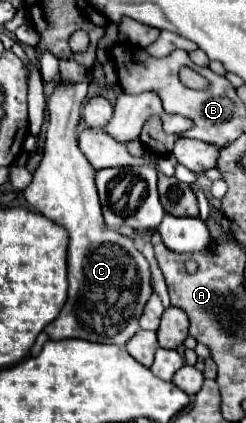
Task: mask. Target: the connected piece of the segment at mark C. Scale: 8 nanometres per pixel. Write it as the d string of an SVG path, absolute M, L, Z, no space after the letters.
M58 80L48 98L48 130L44 156L32 182L24 188L26 202L42 216L64 226L70 234L68 244L68 302L60 316L46 326L52 340L82 338L88 342L124 346L138 330L144 304L152 294L150 266L134 242L116 230L110 230L102 218L98 192L94 184L96 170L78 148L76 126L80 122L80 104L86 98L88 82Z

